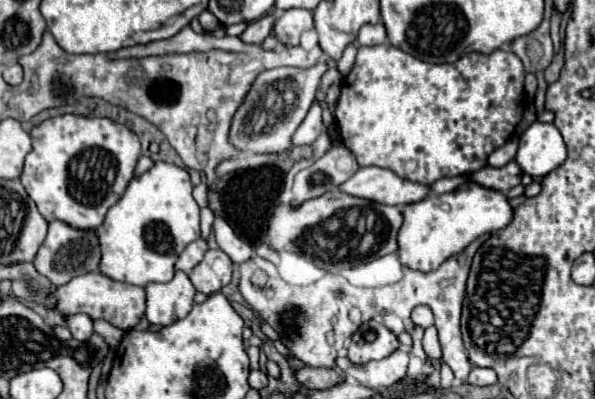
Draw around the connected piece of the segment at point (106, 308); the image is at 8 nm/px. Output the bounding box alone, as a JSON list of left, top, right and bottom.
[52,271,144,331]

